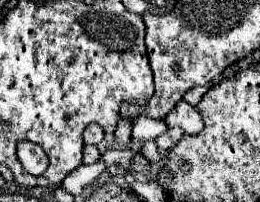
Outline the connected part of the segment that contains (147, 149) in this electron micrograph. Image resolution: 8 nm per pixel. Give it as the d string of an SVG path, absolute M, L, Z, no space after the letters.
M154 141L145 142L142 146L142 154L151 162L156 163L162 160L159 149Z

